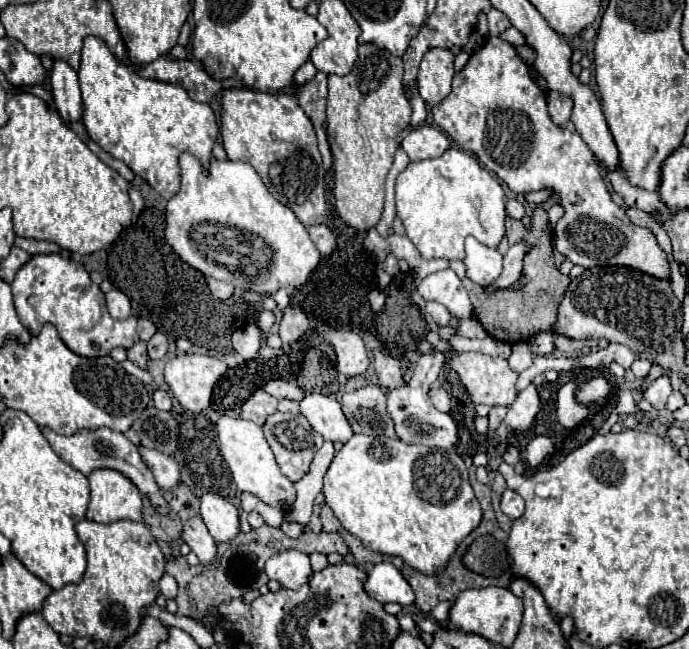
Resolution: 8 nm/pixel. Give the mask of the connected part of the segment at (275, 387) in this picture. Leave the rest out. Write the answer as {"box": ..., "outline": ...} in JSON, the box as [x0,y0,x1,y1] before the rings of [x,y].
{"box":[264,381,304,401],"outline":[[[270,381],[264,385],[264,391],[270,393],[276,399],[290,399],[290,401],[302,401],[304,399],[304,391],[298,387],[296,381]]]}

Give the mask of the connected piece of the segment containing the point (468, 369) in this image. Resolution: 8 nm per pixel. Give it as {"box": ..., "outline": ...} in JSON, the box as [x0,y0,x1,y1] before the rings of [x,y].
{"box":[450,353,516,405],"outline":[[[454,353],[450,367],[460,375],[472,403],[486,403],[486,405],[512,405],[516,399],[516,373],[508,367],[506,359],[490,357],[482,353]]]}

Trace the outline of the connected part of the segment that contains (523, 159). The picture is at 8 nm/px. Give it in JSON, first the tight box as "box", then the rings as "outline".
{"box":[432,11,670,281],"outline":[[[488,11],[488,37],[486,43],[476,49],[466,67],[454,73],[452,91],[438,105],[432,107],[432,117],[440,129],[444,129],[450,139],[464,151],[474,153],[488,171],[496,173],[508,187],[514,187],[514,193],[530,193],[540,189],[554,189],[560,195],[562,207],[566,209],[564,217],[556,223],[554,243],[556,251],[568,257],[574,265],[592,267],[592,265],[636,265],[636,269],[644,269],[644,273],[656,273],[656,277],[664,277],[670,281],[670,259],[658,247],[656,237],[648,233],[648,229],[634,225],[622,207],[618,207],[608,193],[608,187],[602,179],[600,167],[584,145],[578,133],[570,133],[566,129],[558,129],[546,109],[546,93],[540,89],[536,79],[530,73],[526,61],[518,57],[518,51],[508,41],[500,39],[500,35],[510,27],[510,19],[498,11]]]}

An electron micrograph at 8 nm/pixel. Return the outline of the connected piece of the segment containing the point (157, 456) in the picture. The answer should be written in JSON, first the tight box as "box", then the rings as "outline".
{"box":[140,445,180,491],"outline":[[[140,445],[140,451],[142,451],[144,461],[152,469],[154,479],[160,485],[160,489],[172,491],[172,489],[176,489],[180,485],[180,467],[172,457],[164,455],[164,453],[156,451],[156,449],[144,449],[142,445]]]}

